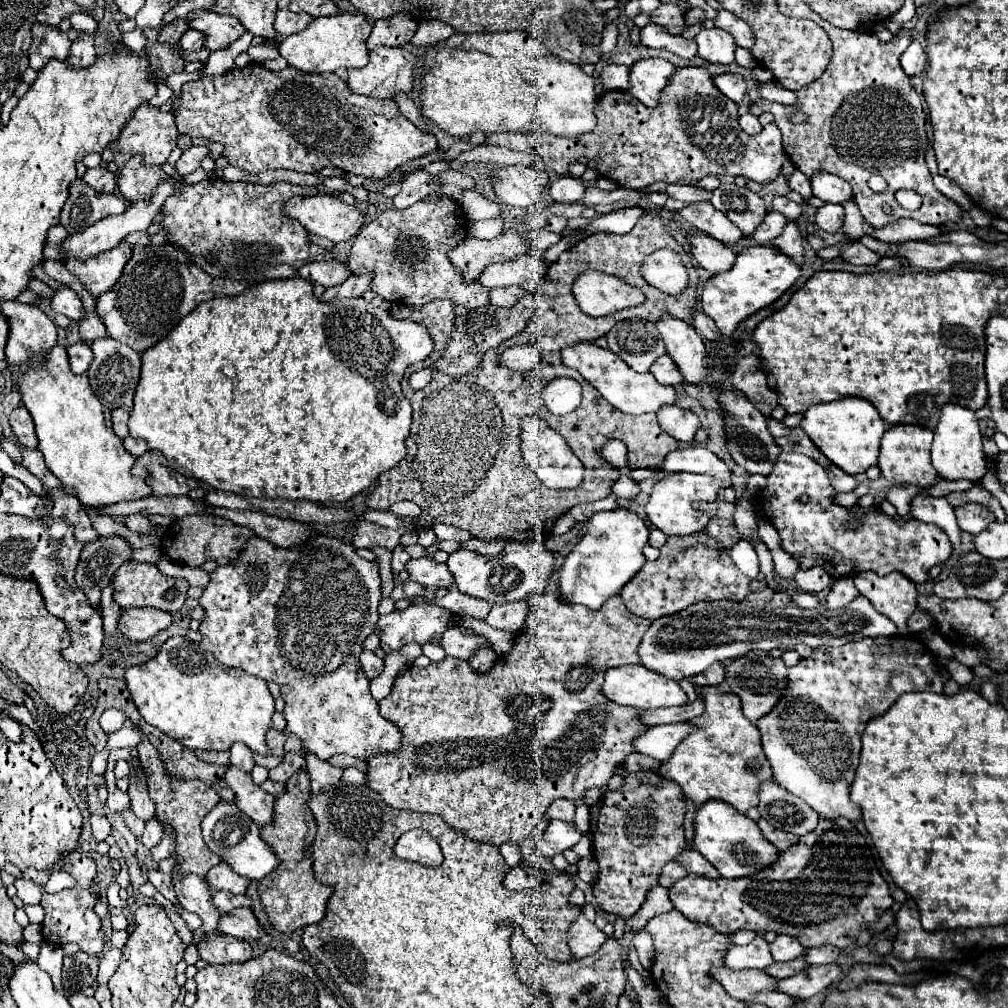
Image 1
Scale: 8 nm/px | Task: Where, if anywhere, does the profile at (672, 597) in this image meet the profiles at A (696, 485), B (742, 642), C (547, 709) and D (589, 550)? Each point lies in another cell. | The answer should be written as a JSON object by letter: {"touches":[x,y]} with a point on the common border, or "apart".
{"A":{"touches":[686,535]},"B":{"touches":[696,603]},"C":{"touches":[630,611]},"D":{"touches":[632,577]}}

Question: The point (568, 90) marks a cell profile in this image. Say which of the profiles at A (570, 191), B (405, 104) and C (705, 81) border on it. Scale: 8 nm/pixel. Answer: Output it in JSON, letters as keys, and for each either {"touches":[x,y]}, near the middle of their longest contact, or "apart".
{"A":"apart","B":{"touches":[421,112]},"C":{"touches":[548,132]}}

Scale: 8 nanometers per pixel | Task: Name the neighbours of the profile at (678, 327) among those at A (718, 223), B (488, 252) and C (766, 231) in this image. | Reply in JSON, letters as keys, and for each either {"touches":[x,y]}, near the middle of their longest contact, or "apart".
{"A":"apart","B":"apart","C":"apart"}

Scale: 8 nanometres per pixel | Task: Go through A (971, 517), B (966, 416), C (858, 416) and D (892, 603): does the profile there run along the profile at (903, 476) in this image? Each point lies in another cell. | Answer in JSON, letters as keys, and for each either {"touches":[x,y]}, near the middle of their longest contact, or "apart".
{"A":"apart","B":{"touches":[929,454]},"C":{"touches":[879,445]},"D":"apart"}

